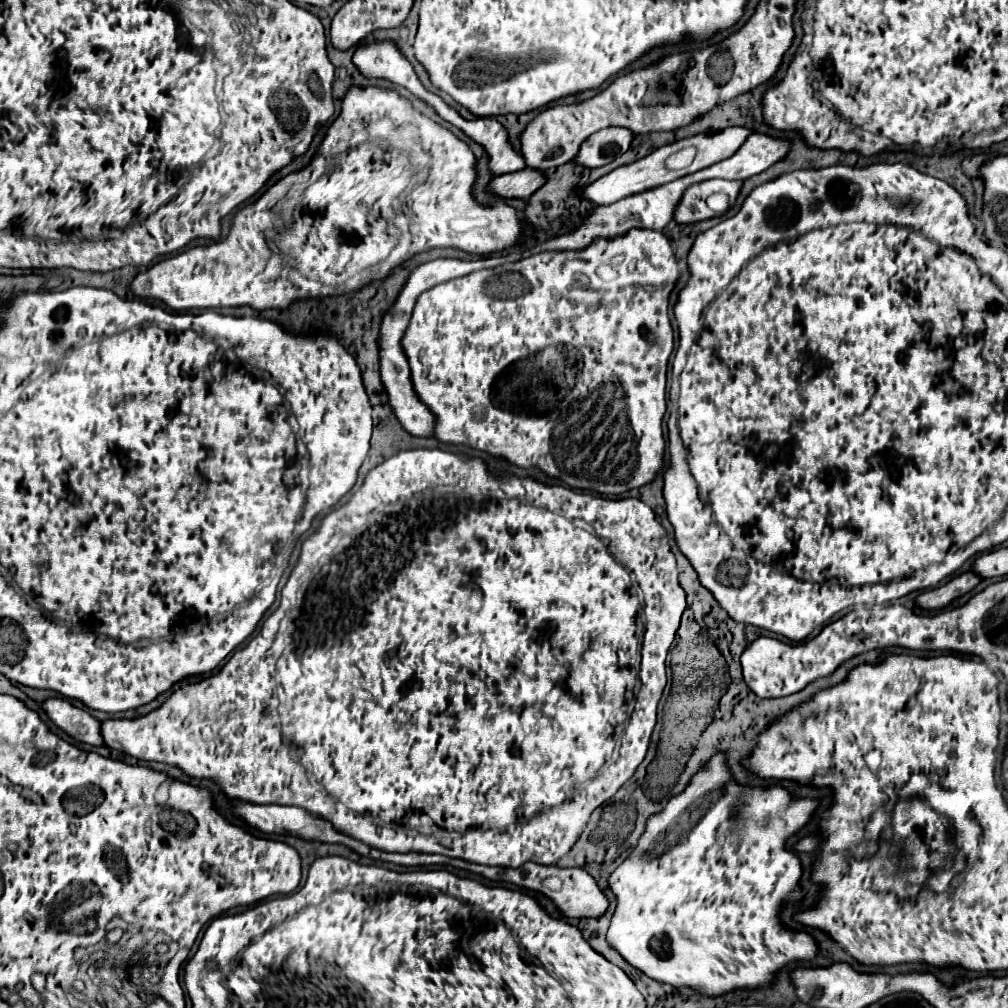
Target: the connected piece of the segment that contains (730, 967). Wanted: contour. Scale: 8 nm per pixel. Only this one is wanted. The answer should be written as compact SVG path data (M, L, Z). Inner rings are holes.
M716 753L712 759L692 775L692 781L688 783L688 789L684 789L680 795L674 795L668 799L668 805L660 811L648 817L648 825L636 845L636 849L626 857L626 861L608 877L608 885L612 893L616 895L616 909L610 919L610 927L606 933L608 945L618 951L630 965L652 977L654 981L676 985L676 987L692 987L696 993L704 993L706 997L720 997L736 989L768 989L774 983L776 973L794 961L812 961L818 955L818 941L814 935L806 931L792 931L786 929L780 923L780 909L784 903L796 903L800 901L806 891L800 887L800 877L802 877L802 861L798 853L786 849L786 841L796 835L814 815L814 811L820 805L820 799L804 799L798 795L792 795L786 787L782 785L770 785L770 787L744 787L738 783L730 783L732 771L726 763L726 753Z

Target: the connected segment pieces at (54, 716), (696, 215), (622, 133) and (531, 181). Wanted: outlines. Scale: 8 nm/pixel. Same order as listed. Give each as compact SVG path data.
M48 699L44 701L42 707L50 715L50 719L70 737L94 747L104 745L104 737L100 733L100 721L94 719L84 709L72 705L66 699Z
M710 179L710 181L702 181L702 183L696 183L696 185L688 187L686 193L684 193L684 197L682 197L682 201L676 207L674 221L676 223L696 223L696 221L702 221L702 219L716 217L718 213L712 211L706 205L706 199L712 193L722 191L722 193L730 195L730 201L736 201L738 195L740 195L740 185L742 185L742 181Z
M606 127L602 131L590 135L582 143L580 153L574 161L580 165L586 165L586 167L602 167L606 163L612 163L622 153L626 153L632 139L634 139L634 133L630 129Z
M520 169L508 175L498 175L490 187L500 197L518 197L528 199L534 191L538 191L546 183L544 173L538 169Z

